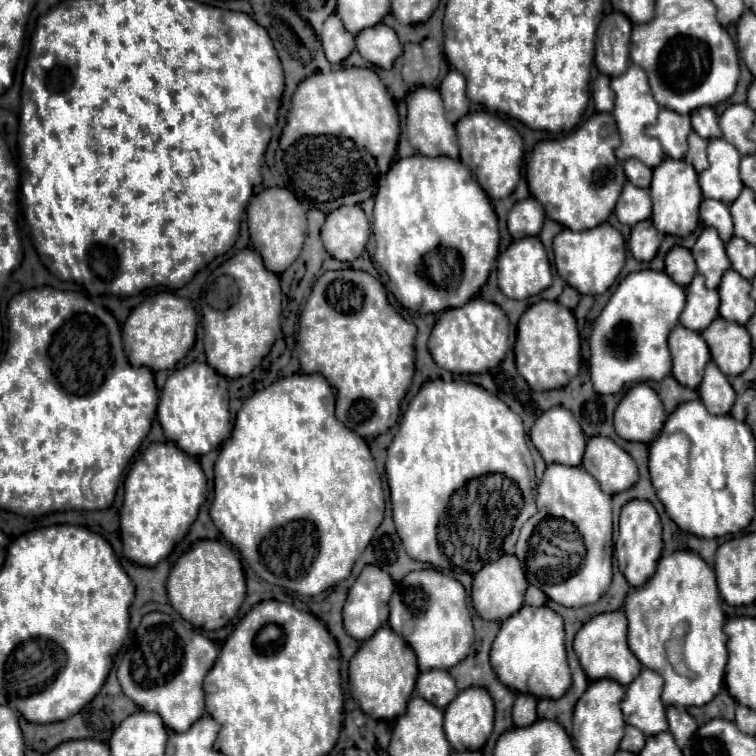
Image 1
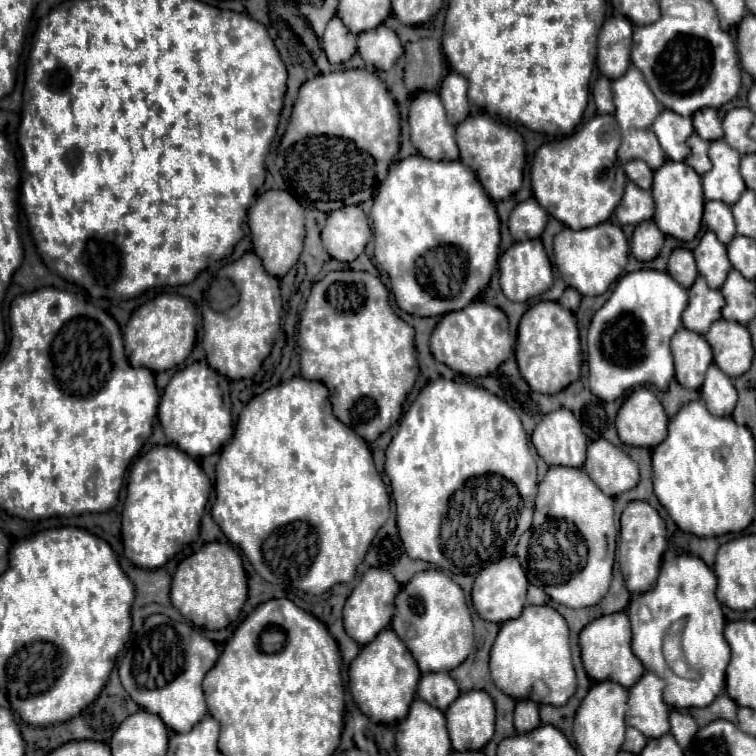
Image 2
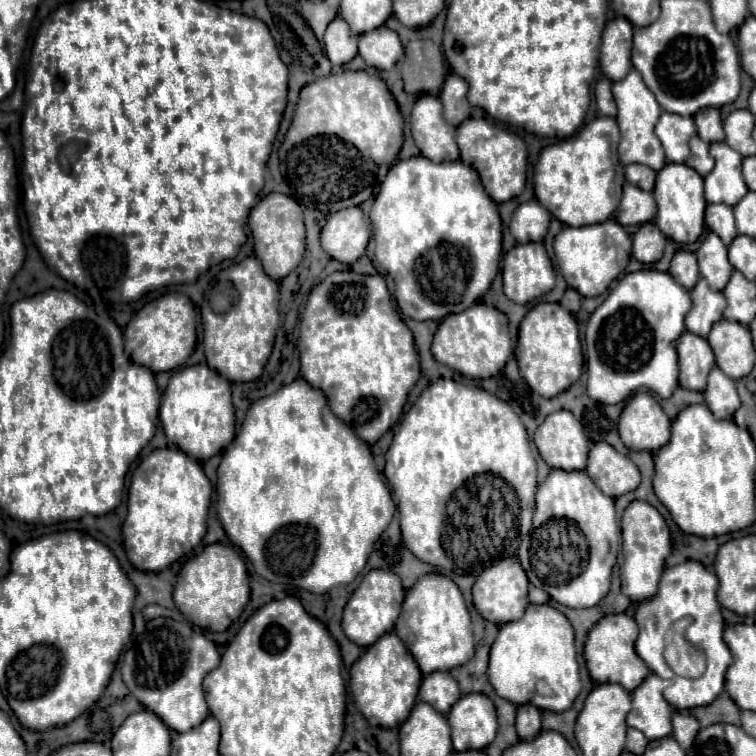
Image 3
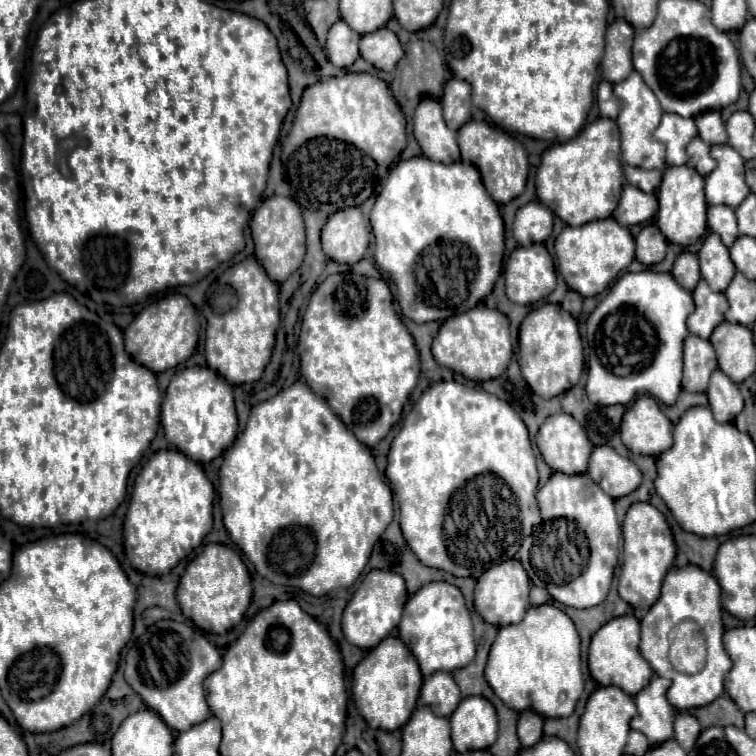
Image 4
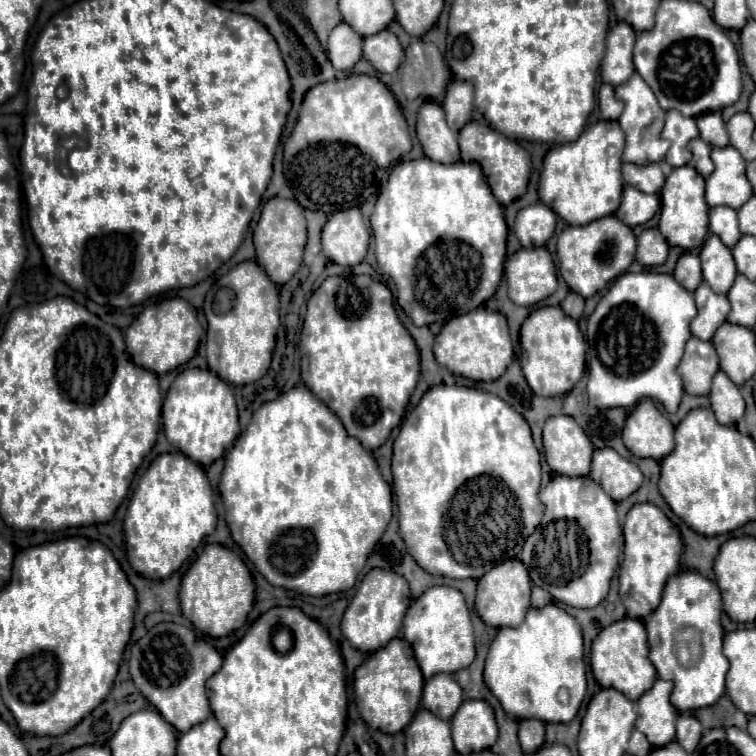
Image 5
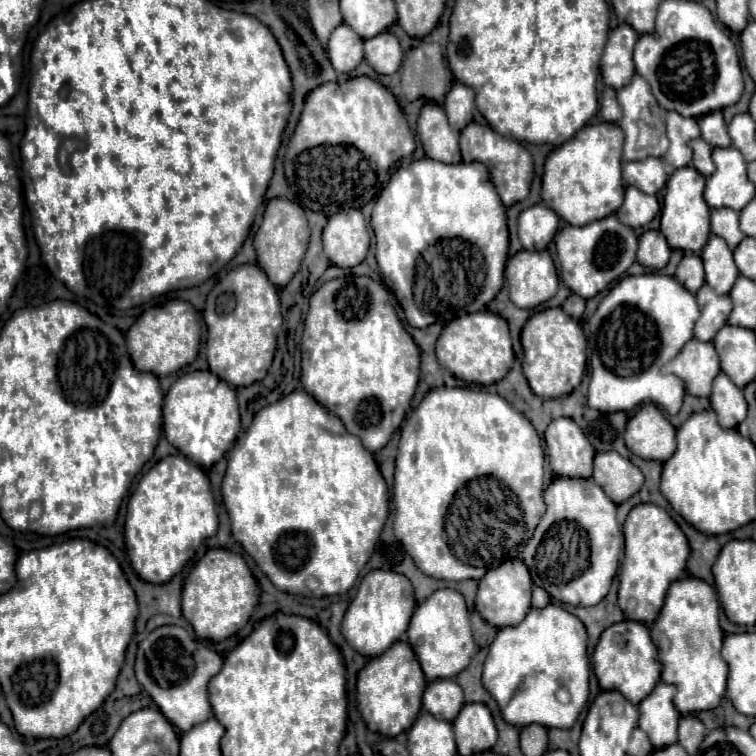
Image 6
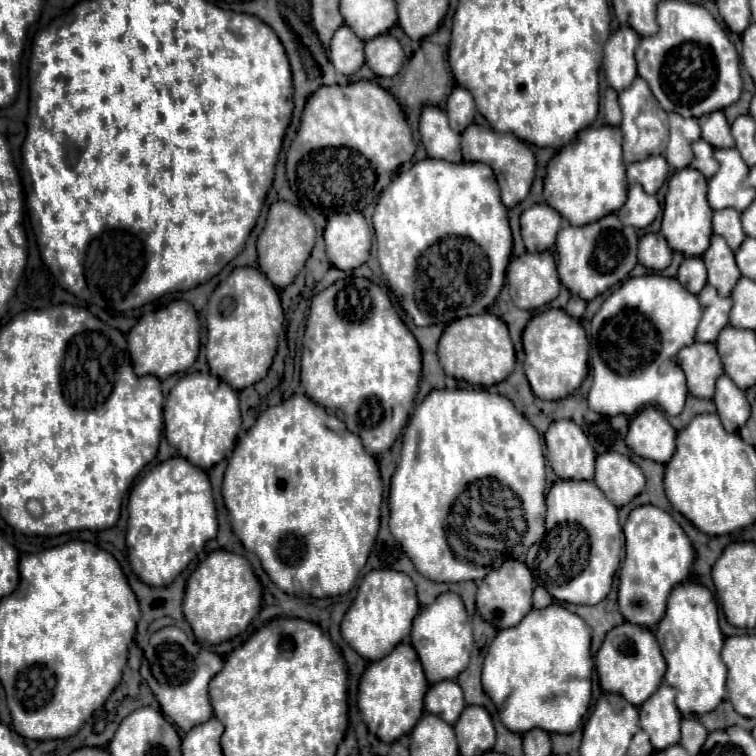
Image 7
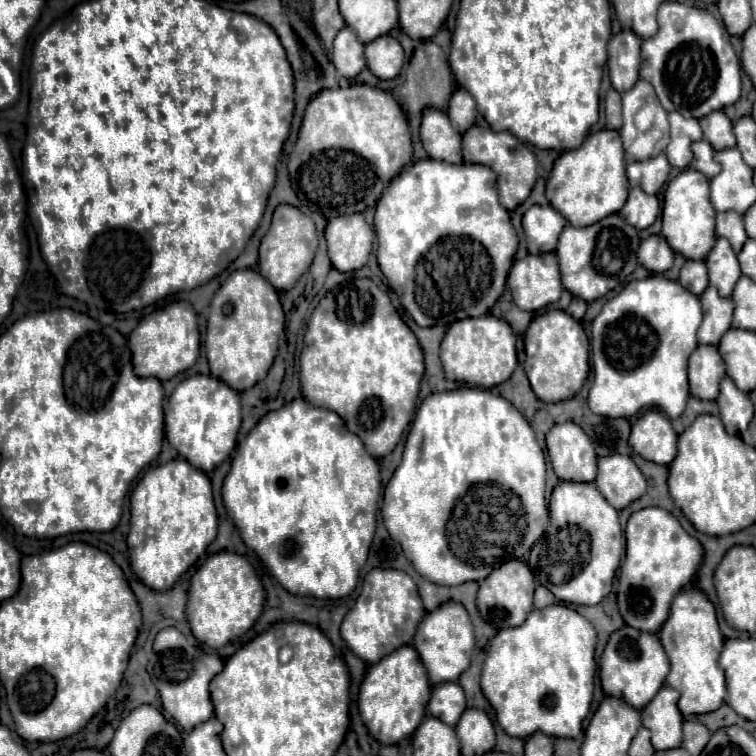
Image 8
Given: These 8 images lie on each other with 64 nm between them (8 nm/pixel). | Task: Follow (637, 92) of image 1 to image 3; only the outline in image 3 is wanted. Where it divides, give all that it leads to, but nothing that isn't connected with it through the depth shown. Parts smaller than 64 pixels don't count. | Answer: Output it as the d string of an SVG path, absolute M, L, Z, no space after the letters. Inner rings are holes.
M632 70L624 80L620 82L614 82L612 84L612 94L614 94L614 100L618 104L618 126L620 126L620 146L618 146L618 156L620 156L620 162L626 166L626 164L644 164L652 170L660 170L666 160L664 160L664 148L660 144L660 140L654 136L654 126L662 114L662 108L660 104L656 102L656 98L652 96L652 92L648 90L648 86L644 84L642 76ZM650 132L652 132L652 142L650 142Z

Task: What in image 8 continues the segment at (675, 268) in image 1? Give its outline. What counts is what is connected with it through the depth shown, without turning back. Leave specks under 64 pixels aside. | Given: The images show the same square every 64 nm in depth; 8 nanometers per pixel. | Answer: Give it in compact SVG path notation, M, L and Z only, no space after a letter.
M686 260L686 264L680 270L680 278L678 282L688 288L692 294L700 296L706 286L708 286L708 272L706 272L706 264L702 260Z

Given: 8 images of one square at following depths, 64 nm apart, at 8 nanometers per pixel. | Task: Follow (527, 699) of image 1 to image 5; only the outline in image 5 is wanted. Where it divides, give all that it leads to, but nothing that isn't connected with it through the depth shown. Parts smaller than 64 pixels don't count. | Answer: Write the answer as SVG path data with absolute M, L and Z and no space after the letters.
M522 720L520 722L520 730L518 730L518 738L520 738L520 746L524 750L524 754L532 754L536 752L546 740L544 740L544 722L540 720Z

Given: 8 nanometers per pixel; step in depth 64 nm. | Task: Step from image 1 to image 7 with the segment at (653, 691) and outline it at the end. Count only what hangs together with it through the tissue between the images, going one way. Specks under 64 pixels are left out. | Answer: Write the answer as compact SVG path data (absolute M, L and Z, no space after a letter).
M662 684L654 696L640 706L640 726L648 732L656 750L678 744L680 740L680 712L674 704L676 688Z

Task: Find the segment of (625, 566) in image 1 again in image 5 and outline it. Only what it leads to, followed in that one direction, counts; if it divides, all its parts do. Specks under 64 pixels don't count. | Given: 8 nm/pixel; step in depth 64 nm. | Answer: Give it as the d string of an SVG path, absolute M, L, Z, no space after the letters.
M644 502L632 506L624 522L624 562L620 566L620 600L630 618L648 618L662 600L664 584L680 570L680 556L684 550L678 528L654 504Z

